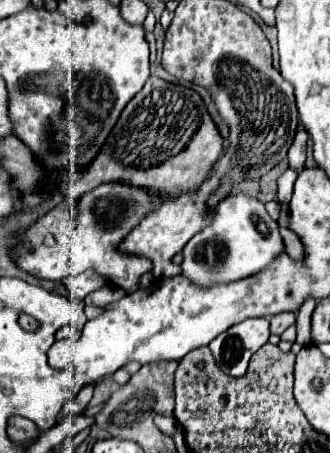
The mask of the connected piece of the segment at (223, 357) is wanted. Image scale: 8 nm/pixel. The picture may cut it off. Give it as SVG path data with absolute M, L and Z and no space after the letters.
M247 318L223 334L219 334L211 344L213 358L217 366L233 376L241 378L247 370L251 354L257 352L269 340L269 320L267 318Z

